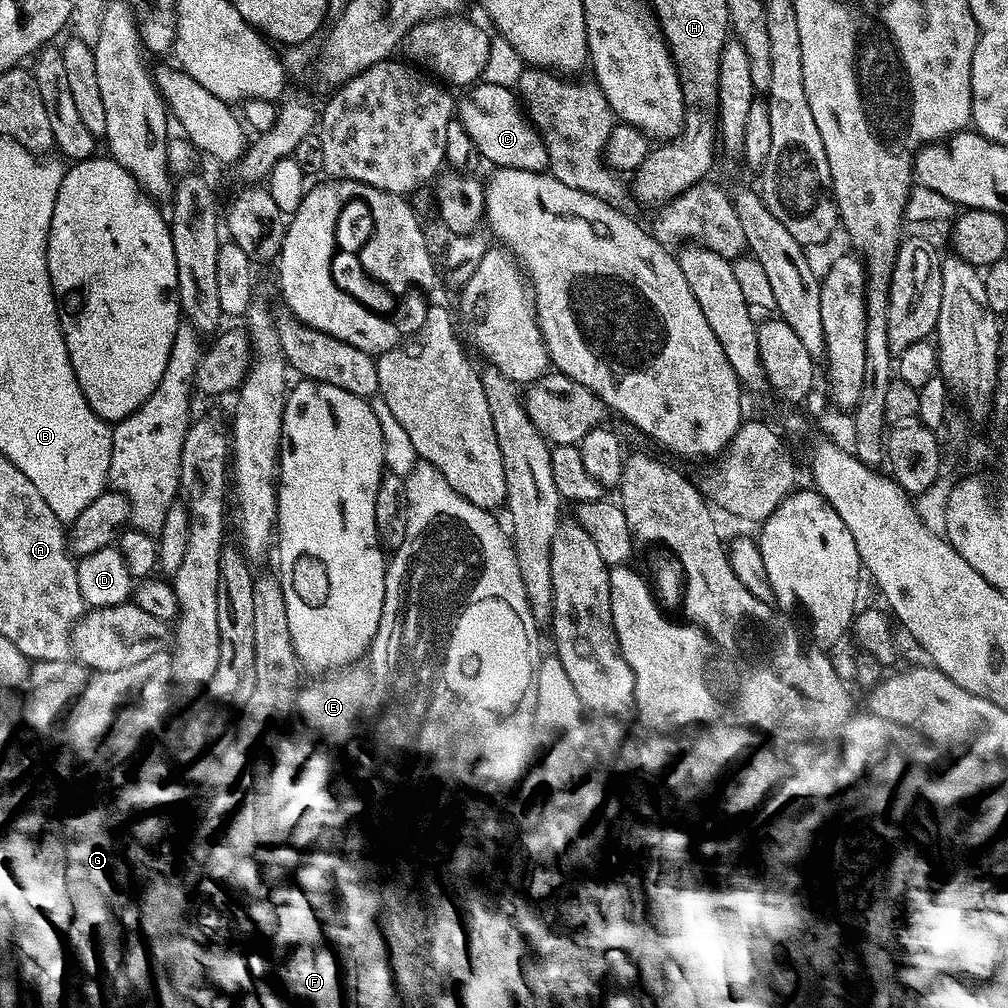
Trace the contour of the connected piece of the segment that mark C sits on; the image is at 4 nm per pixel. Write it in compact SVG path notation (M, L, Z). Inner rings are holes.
M480 82L468 93L464 101L459 101L458 120L465 127L481 157L485 156L496 168L542 173L549 171L550 154L544 139L528 119L513 89Z

